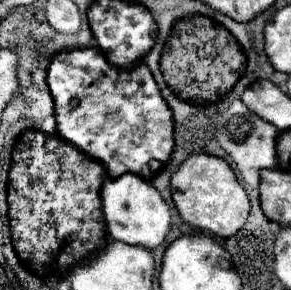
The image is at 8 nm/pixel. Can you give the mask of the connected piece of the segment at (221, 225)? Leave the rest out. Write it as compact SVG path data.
M205 152L189 156L179 164L179 168L171 176L171 192L173 202L185 222L221 238L237 234L247 222L251 210L249 196L245 188L237 182L231 166L223 158Z

